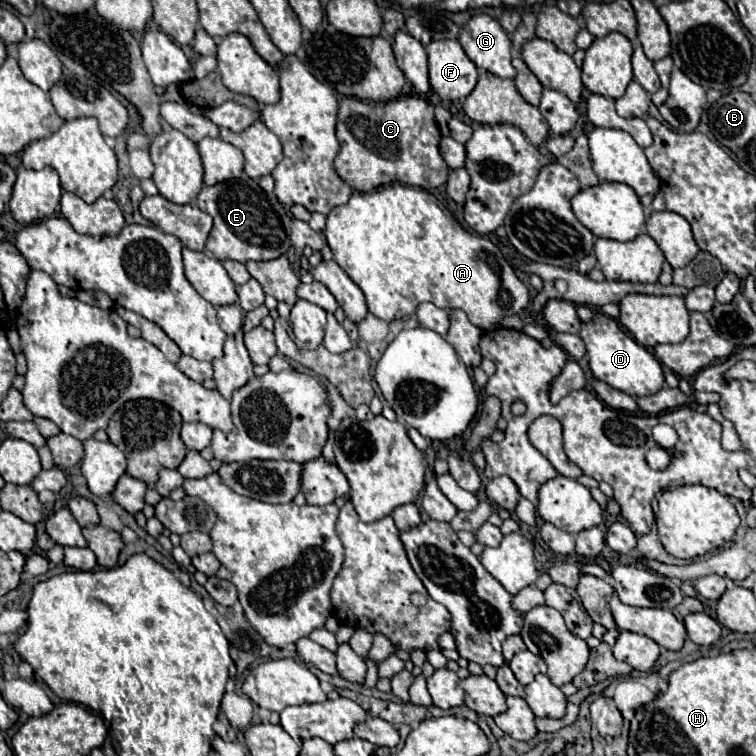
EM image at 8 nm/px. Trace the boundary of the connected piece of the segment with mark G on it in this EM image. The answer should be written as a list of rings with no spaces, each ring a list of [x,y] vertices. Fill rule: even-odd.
[[[474,14],[460,30],[460,36],[458,36],[466,56],[478,66],[478,68],[484,68],[500,78],[514,78],[516,76],[516,70],[514,66],[510,64],[512,60],[512,42],[506,34],[506,30],[494,20],[490,18],[488,14]]]

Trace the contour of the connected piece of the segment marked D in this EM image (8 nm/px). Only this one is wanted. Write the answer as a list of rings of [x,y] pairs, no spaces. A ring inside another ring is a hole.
[[[596,312],[590,322],[582,324],[578,336],[586,344],[588,364],[594,378],[636,398],[656,394],[664,386],[662,364],[654,358],[654,354],[650,354],[642,344],[638,344],[624,328],[620,328],[620,324],[614,318]]]

